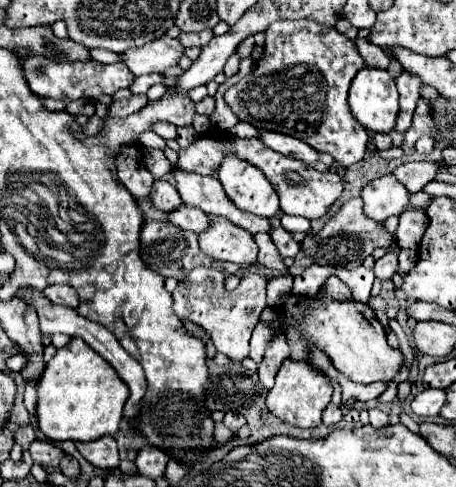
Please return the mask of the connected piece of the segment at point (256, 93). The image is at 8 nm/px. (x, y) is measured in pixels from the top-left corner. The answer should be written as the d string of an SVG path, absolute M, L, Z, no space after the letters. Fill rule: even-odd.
M315 19L303 21L275 21L265 31L265 47L263 55L257 61L255 69L245 75L237 85L229 87L223 95L229 109L239 117L239 121L247 121L257 129L269 129L277 133L285 133L309 143L313 149L321 153L329 153L339 165L349 167L365 157L369 133L367 129L351 115L347 107L347 91L351 87L353 77L365 65L363 57L357 51L357 45L339 33L335 27L325 27Z

